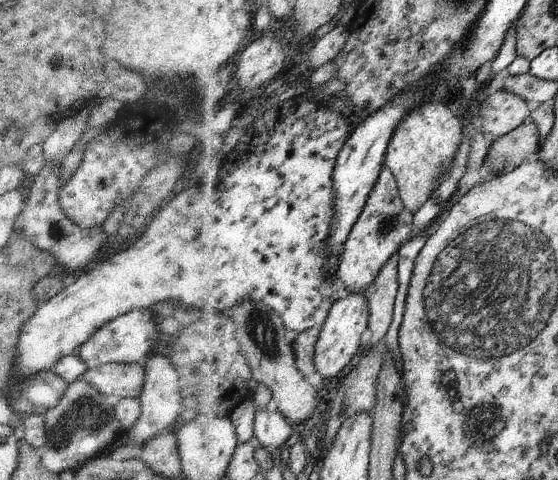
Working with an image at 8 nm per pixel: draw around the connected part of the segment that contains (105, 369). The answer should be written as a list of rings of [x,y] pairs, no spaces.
[[[106,363],[86,369],[83,375],[86,382],[108,397],[138,399],[145,379],[145,367],[141,363]]]

